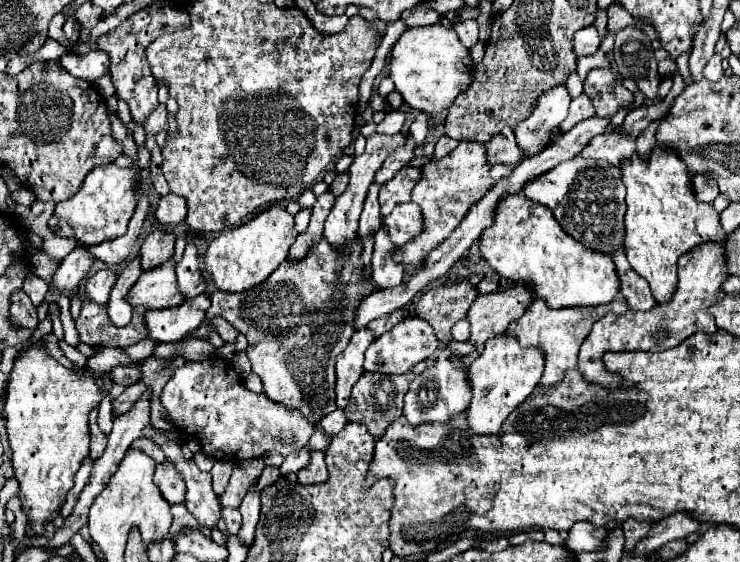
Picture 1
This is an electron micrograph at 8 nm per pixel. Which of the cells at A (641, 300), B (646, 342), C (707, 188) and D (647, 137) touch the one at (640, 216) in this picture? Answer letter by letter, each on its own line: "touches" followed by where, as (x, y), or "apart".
A: touches (639, 275)
B: touches (676, 267)
C: touches (695, 195)
D: touches (646, 154)

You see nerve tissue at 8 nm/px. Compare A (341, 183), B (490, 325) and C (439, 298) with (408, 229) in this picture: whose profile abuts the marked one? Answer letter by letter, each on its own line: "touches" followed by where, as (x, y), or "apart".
A: apart
B: apart
C: apart

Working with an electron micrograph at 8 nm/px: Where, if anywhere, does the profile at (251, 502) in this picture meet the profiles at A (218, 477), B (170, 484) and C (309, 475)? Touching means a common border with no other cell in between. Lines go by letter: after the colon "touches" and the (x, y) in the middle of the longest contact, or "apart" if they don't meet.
A: apart
B: apart
C: apart

